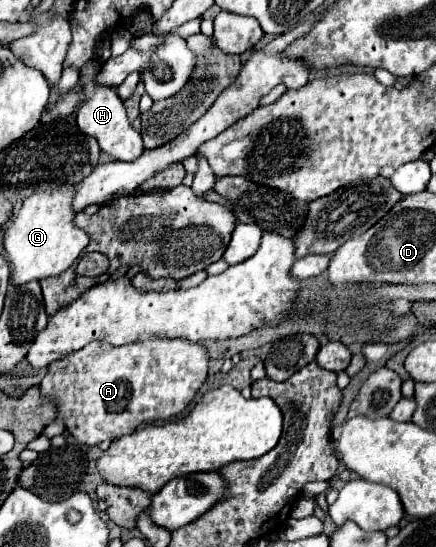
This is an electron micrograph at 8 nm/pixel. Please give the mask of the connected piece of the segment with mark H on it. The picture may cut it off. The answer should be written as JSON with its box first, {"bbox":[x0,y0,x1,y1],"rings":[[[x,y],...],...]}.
{"bbox":[76,62,144,162],"rings":[[[100,62],[86,64],[80,70],[80,86],[82,86],[84,94],[86,94],[86,100],[82,102],[82,106],[76,112],[76,124],[84,134],[94,136],[98,140],[100,150],[104,154],[108,154],[108,156],[112,156],[116,160],[122,160],[122,162],[132,162],[132,160],[136,160],[140,156],[140,152],[144,152],[142,136],[128,122],[126,108],[124,108],[122,100],[118,98],[118,94],[114,94],[110,88],[102,86],[102,84],[96,84],[98,70],[100,70]]]}

